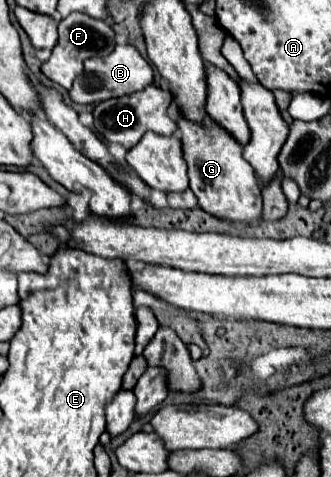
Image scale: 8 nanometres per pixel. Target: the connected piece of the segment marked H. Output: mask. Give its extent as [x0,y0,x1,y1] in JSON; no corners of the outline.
[92,84,176,150]

